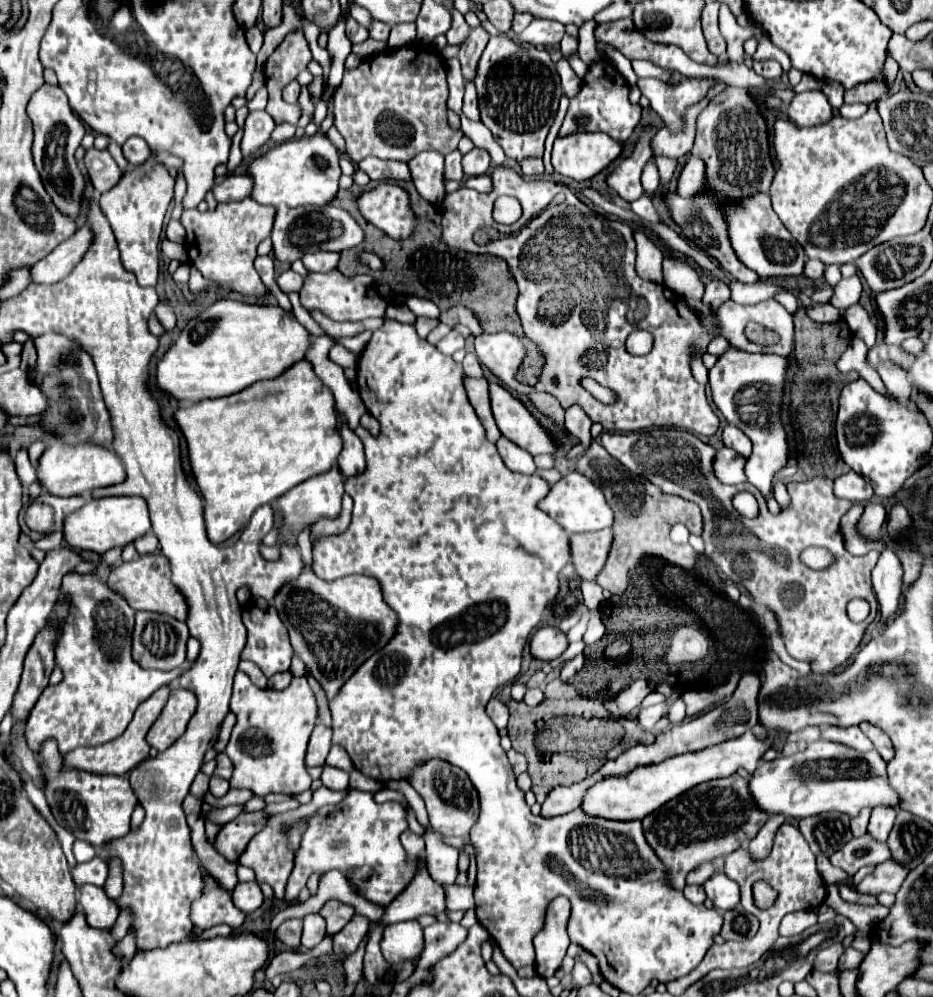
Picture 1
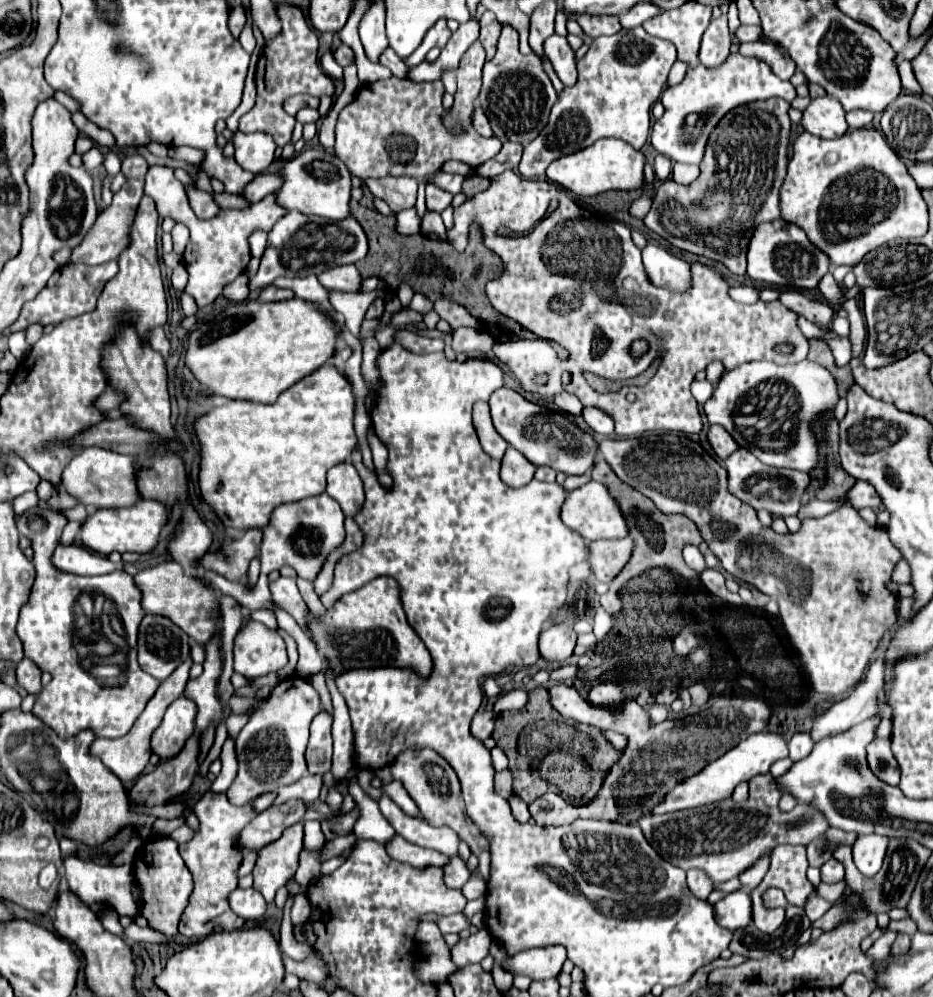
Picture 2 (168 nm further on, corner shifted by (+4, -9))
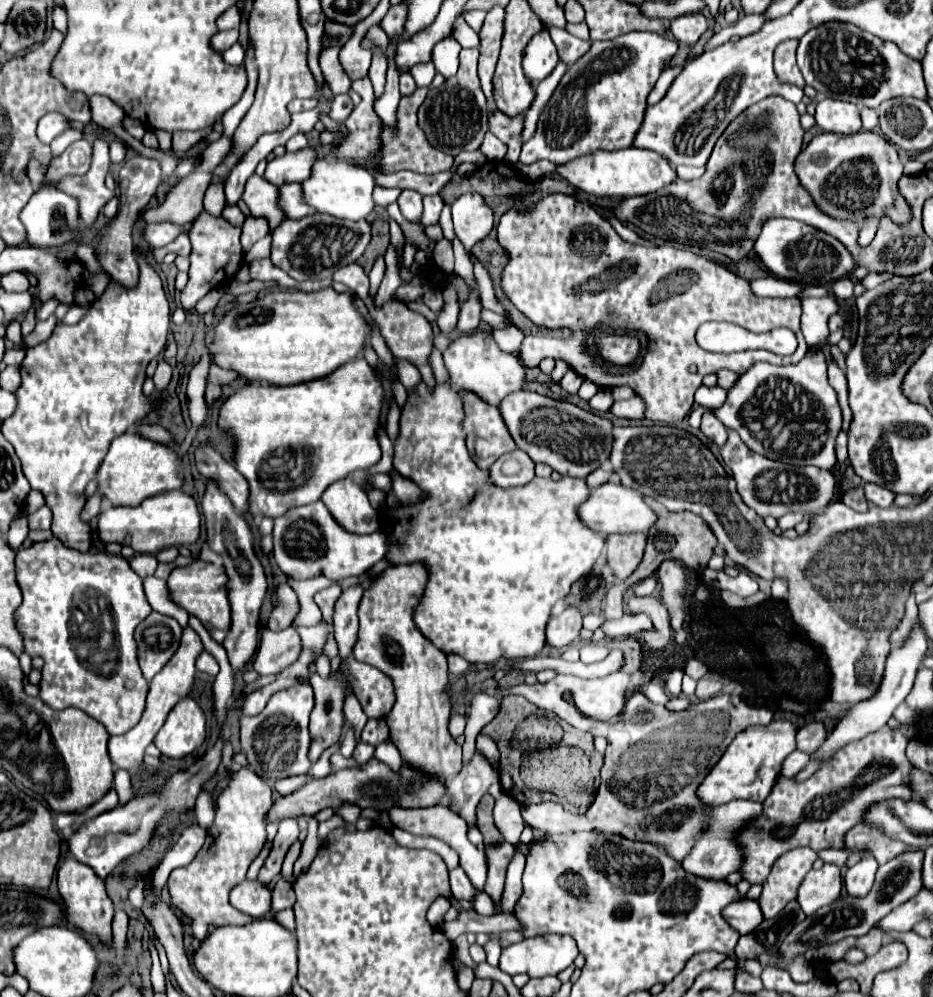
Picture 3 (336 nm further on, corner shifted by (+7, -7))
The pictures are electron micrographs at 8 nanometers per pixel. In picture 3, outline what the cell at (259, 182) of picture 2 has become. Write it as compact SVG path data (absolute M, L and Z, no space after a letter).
M306 147L296 153L286 153L284 157L274 157L268 161L264 179L276 187L284 183L300 183L310 175L312 163L314 163L314 149Z

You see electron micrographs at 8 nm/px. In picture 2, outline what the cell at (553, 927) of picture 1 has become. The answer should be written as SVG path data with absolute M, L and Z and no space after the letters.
M551 945L541 949L527 949L511 955L501 963L511 975L525 975L533 981L557 977L563 963L567 961L567 951L563 945Z

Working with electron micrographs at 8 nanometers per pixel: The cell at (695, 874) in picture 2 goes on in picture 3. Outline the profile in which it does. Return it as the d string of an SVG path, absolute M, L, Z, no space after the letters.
M736 799L736 801L730 801L730 803L724 803L724 805L716 807L708 829L696 841L696 845L692 847L688 857L684 857L684 861L682 861L684 871L688 871L692 875L698 875L698 877L704 877L704 879L714 879L714 881L724 879L728 873L736 871L742 863L742 853L740 853L740 847L734 841L734 833L744 823L748 823L750 819L760 815L760 811L762 811L762 803L744 801L744 799Z

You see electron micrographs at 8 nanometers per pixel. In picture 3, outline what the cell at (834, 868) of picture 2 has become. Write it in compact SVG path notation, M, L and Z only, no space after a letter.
M824 863L822 869L812 869L800 889L798 889L798 903L806 915L816 913L820 907L830 905L838 899L842 889L842 871L834 863Z

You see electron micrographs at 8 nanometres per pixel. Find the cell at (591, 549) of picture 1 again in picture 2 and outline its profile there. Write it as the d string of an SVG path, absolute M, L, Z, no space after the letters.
M631 537L625 539L613 539L613 541L591 541L589 543L589 565L593 569L593 575L609 583L615 579L615 575L621 573L621 569L629 563L631 553L633 553L635 541Z

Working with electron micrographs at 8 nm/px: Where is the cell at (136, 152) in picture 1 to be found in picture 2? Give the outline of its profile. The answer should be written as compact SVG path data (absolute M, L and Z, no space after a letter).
M135 153L135 155L127 155L123 159L123 167L121 173L127 177L127 183L114 194L112 203L103 209L95 221L95 225L91 227L91 231L85 235L83 243L79 247L73 249L73 255L69 259L69 263L87 263L87 265L101 265L107 261L117 261L121 251L127 249L129 245L129 231L135 219L135 209L144 195L145 175L147 175L147 161L143 155Z

